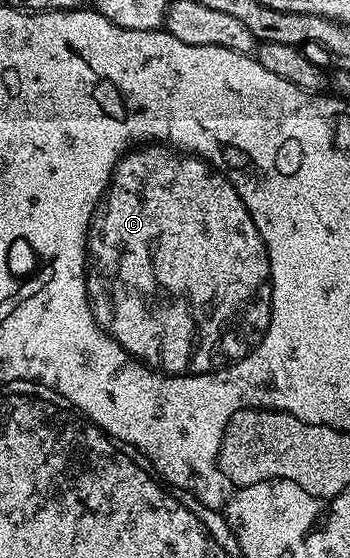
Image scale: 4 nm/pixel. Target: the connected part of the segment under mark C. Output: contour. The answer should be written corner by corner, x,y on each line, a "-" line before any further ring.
145,143
140,147
130,148
122,157
115,167
113,178
109,181
103,207
98,208
93,215
87,242
85,290
89,292
89,306
93,309
93,317
100,329
114,337
130,355
142,361
144,365
170,375
216,373
226,365
242,361
251,350
257,348
267,331
273,306
271,254
259,235
243,199
222,173
217,172
208,161
192,155
182,155
164,143

